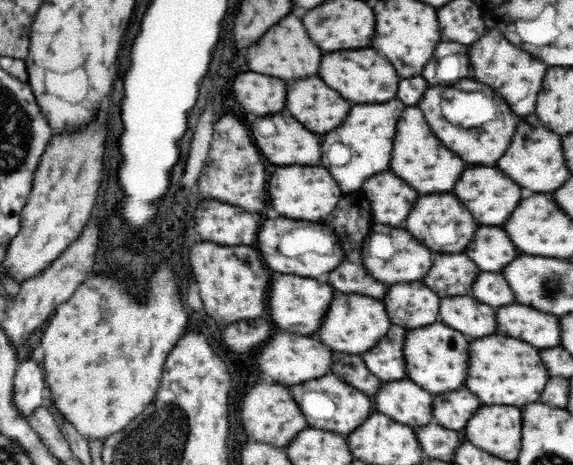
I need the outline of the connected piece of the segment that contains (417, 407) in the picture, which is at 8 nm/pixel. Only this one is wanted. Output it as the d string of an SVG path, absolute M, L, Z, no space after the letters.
M409 379L387 383L375 397L379 413L393 415L393 421L405 425L427 425L433 421L431 395Z

